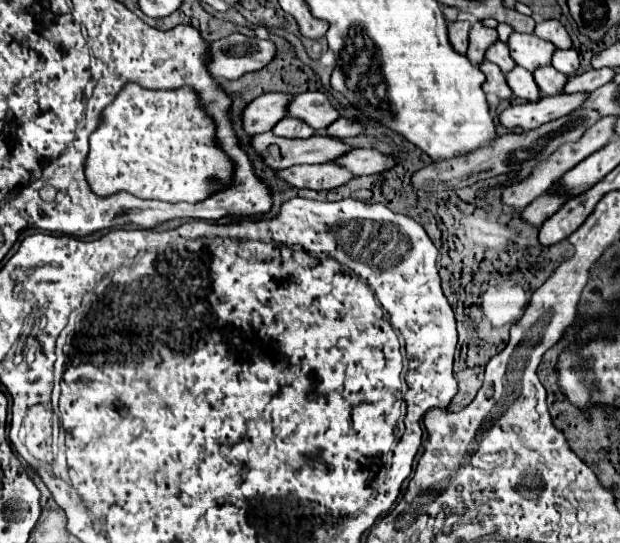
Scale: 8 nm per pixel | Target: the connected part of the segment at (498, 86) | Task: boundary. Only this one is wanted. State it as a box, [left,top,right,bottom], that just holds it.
[479,61,511,99]

